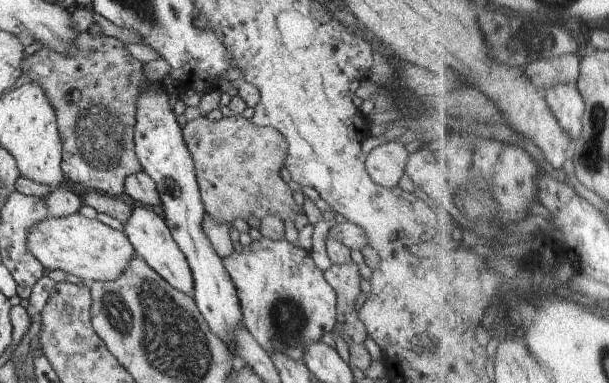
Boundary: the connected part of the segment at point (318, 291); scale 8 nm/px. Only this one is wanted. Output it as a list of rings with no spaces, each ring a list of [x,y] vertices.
[[[286,238],[278,239],[277,241],[272,239],[259,239],[259,241],[253,241],[249,247],[244,247],[243,251],[234,251],[232,255],[229,255],[227,258],[222,259],[222,265],[225,267],[227,274],[232,280],[233,286],[236,288],[237,298],[240,302],[240,307],[242,310],[242,315],[244,316],[243,325],[249,331],[249,334],[252,337],[255,337],[255,341],[269,353],[273,351],[279,351],[283,353],[285,357],[293,359],[295,361],[303,360],[303,351],[305,347],[309,347],[313,341],[319,341],[325,333],[332,331],[333,327],[336,324],[336,293],[333,291],[333,288],[327,283],[324,271],[322,271],[311,258],[311,253],[309,248],[300,249],[297,245],[293,245]]]

